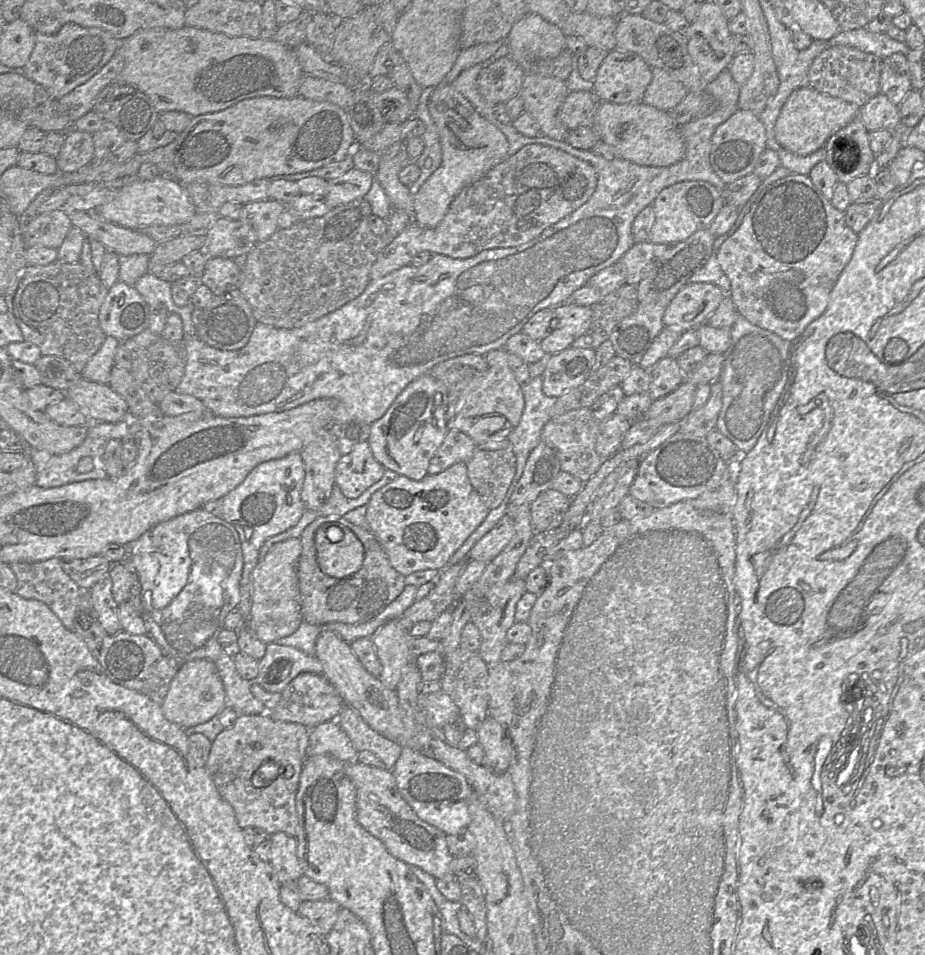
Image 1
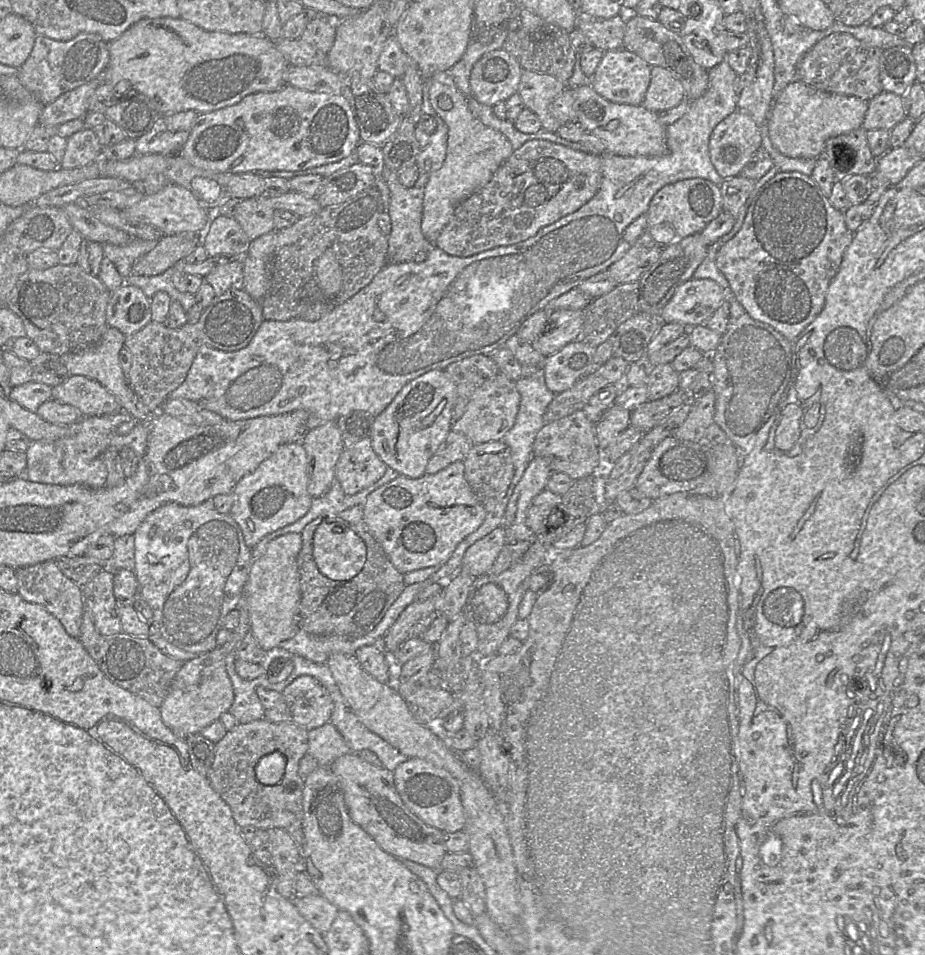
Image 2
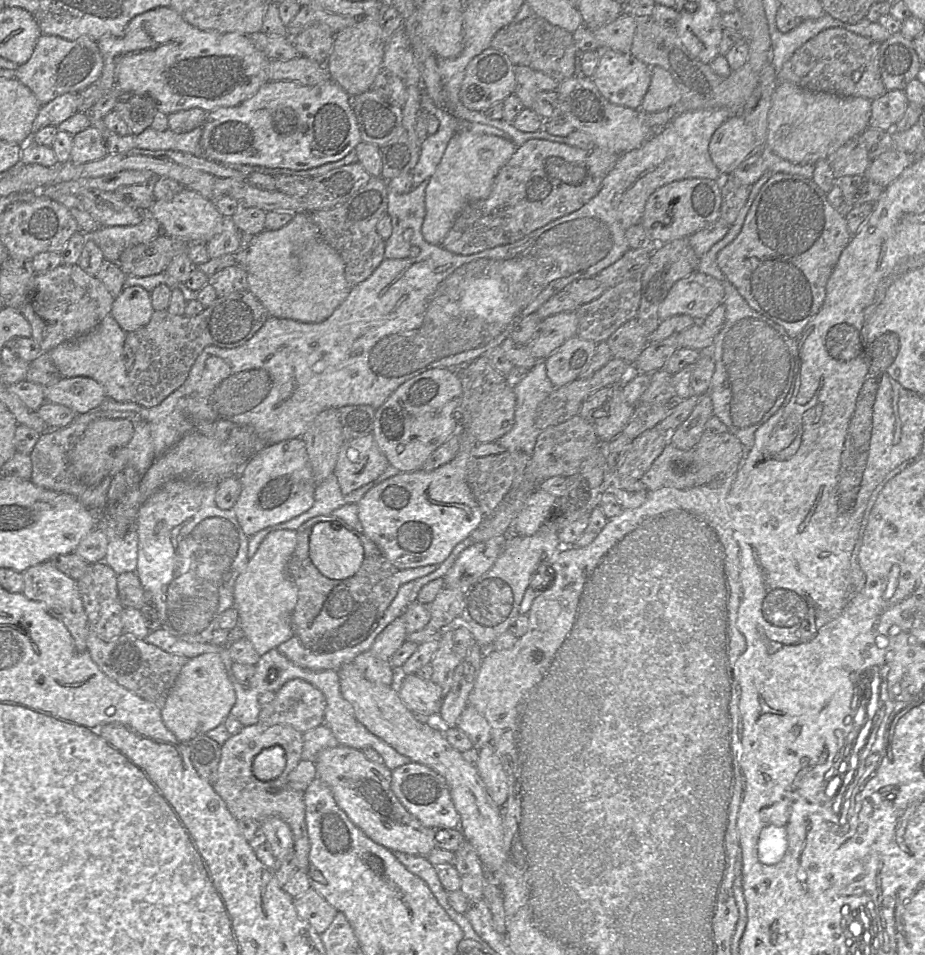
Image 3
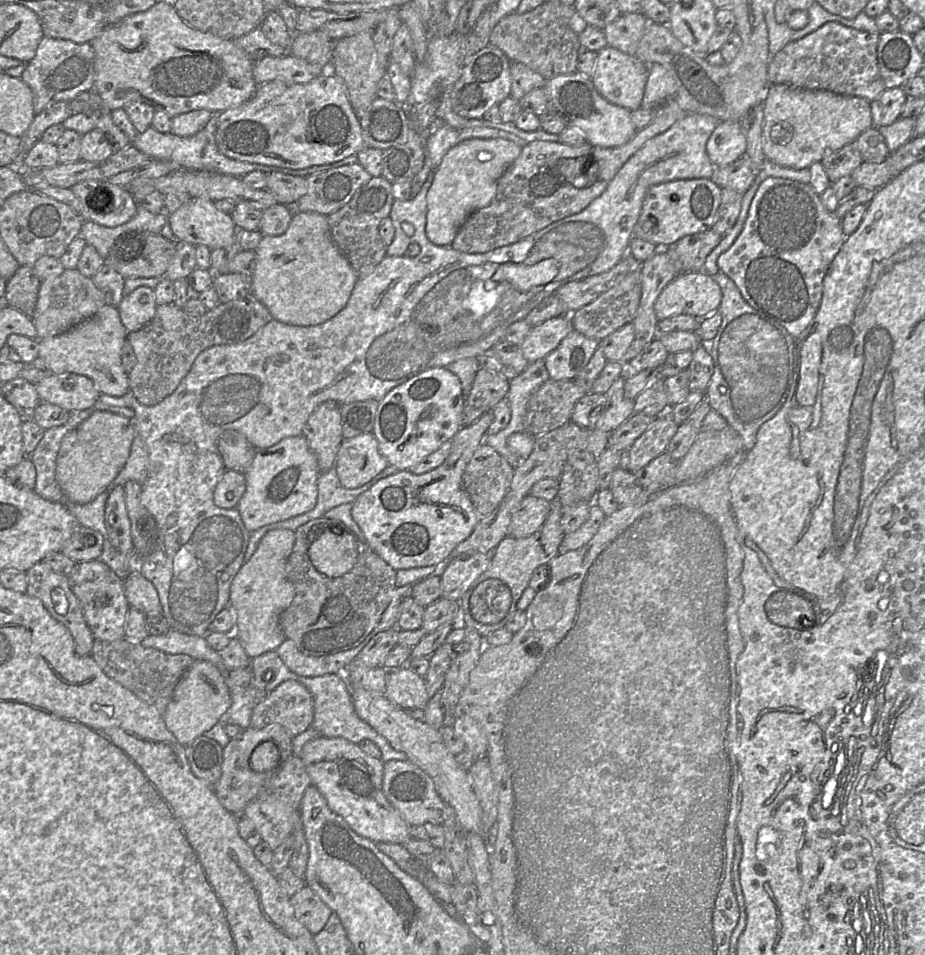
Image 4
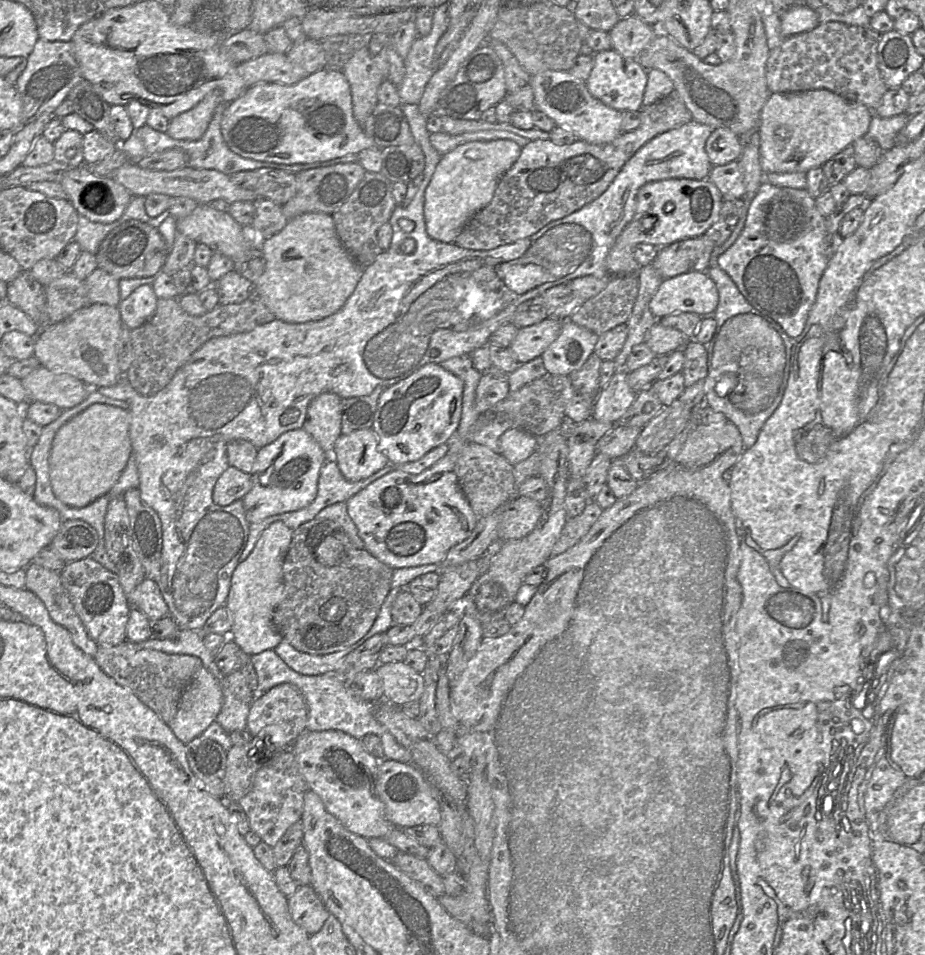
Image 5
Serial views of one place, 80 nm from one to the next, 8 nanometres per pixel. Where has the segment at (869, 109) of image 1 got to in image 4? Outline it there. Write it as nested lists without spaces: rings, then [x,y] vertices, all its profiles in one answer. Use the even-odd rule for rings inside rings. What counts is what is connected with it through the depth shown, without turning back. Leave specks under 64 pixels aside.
[[[902,87],[885,89],[876,100],[870,102],[872,127],[883,127],[902,117],[907,95]]]

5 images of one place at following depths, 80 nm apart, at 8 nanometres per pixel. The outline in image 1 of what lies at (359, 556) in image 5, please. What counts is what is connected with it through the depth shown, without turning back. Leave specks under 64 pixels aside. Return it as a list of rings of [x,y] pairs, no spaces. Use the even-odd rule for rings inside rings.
[[[320,516],[310,522],[300,535],[301,553],[297,563],[298,589],[303,620],[313,625],[343,622],[361,624],[374,619],[406,586],[405,576],[390,563],[386,552],[369,528],[359,527],[342,516]],[[325,523],[339,523],[349,528],[364,546],[361,568],[344,578],[331,577],[320,569],[316,557],[315,534]]]

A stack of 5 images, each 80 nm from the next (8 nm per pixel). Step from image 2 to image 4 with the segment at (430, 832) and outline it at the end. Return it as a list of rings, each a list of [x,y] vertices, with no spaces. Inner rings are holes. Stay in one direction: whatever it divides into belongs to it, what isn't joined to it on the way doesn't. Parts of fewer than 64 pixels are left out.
[[[319,736],[308,741],[302,748],[303,761],[311,784],[324,796],[329,808],[340,815],[358,835],[375,843],[403,844],[410,836],[409,828],[401,814],[389,803],[382,790],[384,762],[364,753],[358,744],[341,737]]]

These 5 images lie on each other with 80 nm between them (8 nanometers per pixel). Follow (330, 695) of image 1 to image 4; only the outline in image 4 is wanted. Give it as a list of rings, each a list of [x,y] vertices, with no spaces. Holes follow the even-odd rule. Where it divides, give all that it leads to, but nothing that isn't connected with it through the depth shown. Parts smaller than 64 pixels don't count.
[[[287,680],[255,705],[250,727],[261,729],[278,724],[295,737],[312,726],[313,718],[314,700],[311,693],[300,682]]]

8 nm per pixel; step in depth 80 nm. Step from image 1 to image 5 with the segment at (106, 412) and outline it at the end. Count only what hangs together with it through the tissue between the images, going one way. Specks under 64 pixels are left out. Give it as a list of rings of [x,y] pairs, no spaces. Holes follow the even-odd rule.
[[[39,365],[21,379],[28,401],[51,403],[61,410],[81,403],[90,391],[82,380],[65,372],[50,370]]]

